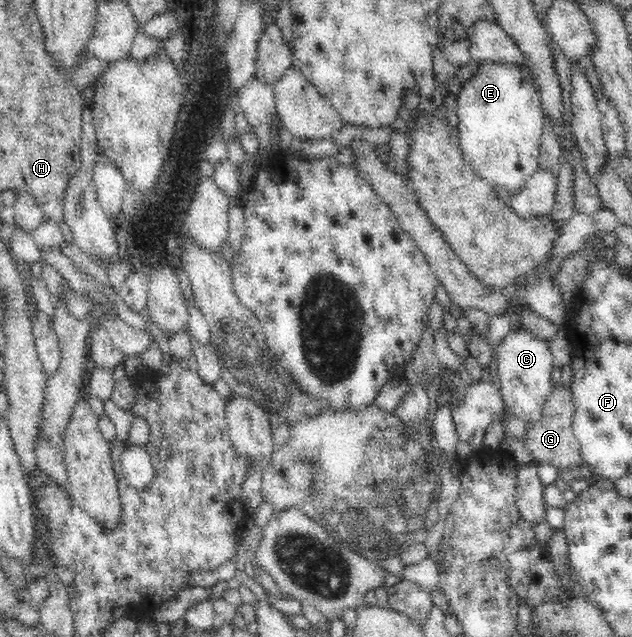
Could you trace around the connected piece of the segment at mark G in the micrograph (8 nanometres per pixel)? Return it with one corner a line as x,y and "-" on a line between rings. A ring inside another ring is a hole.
569,385
554,386
538,422
526,426
525,445
536,463
549,463
558,470
581,468
585,465
581,456
581,446
575,437
572,425
575,413
574,395

